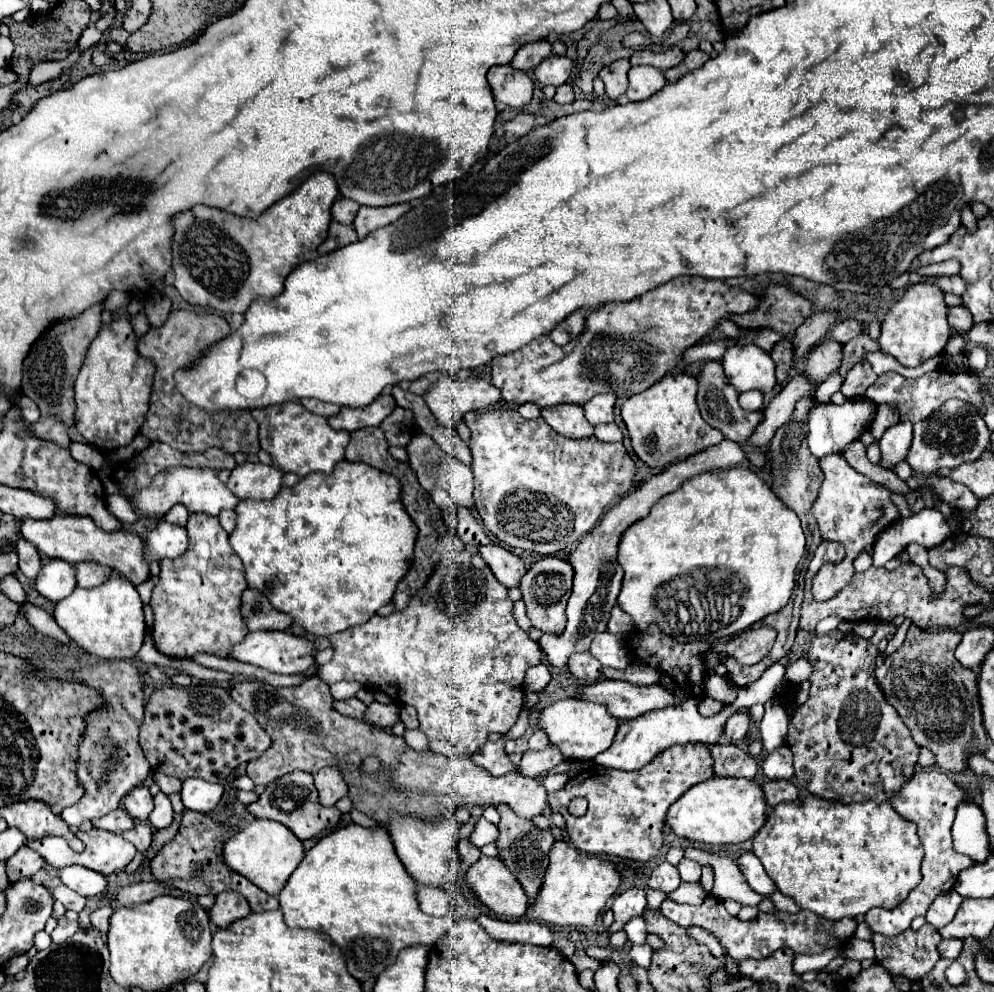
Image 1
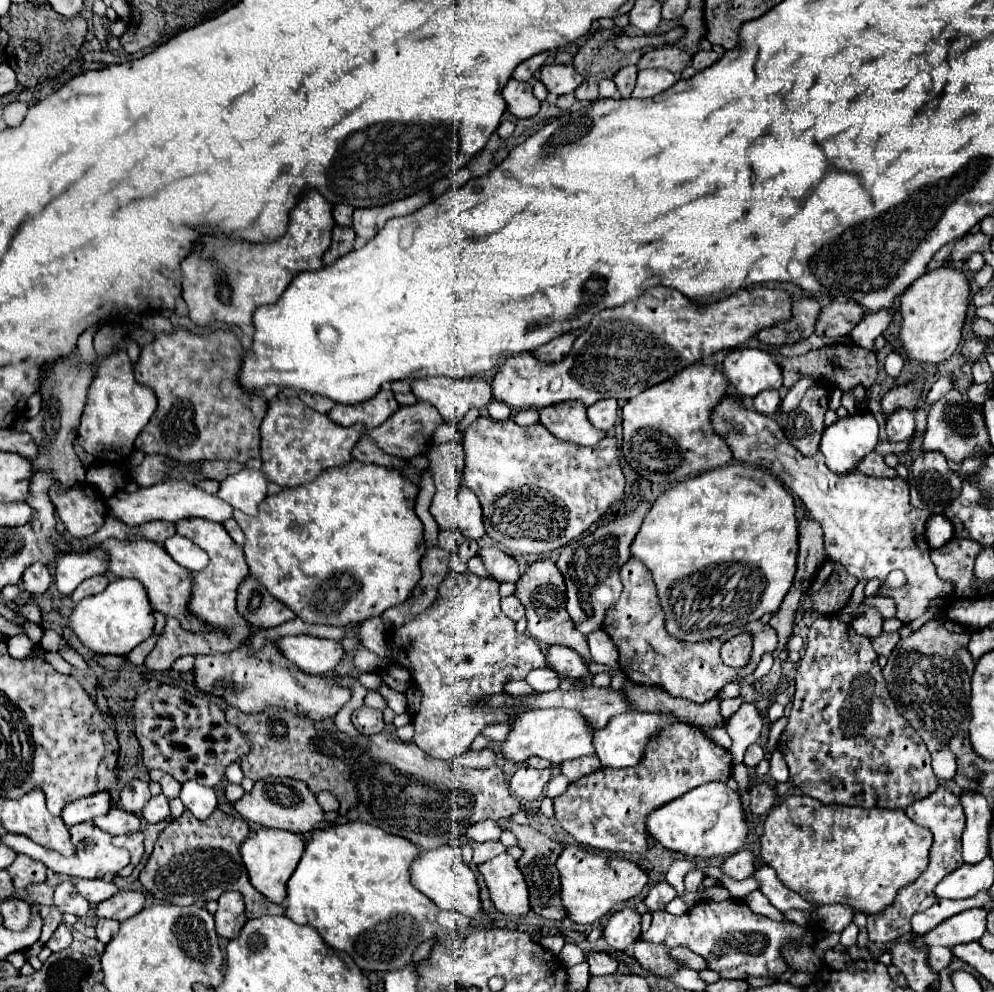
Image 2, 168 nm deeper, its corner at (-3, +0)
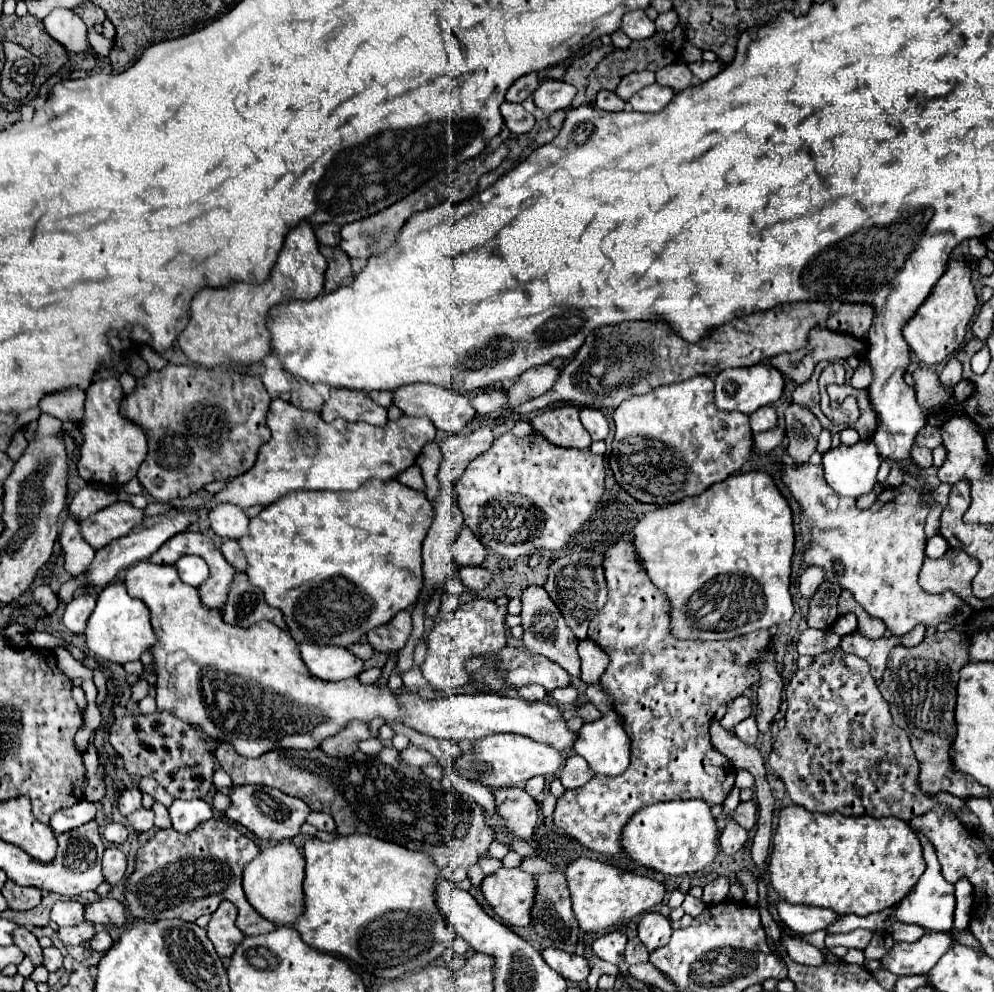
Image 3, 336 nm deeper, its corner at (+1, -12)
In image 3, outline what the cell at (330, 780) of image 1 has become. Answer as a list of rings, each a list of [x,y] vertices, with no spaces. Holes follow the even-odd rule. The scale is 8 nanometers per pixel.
[[[311,812],[311,814],[307,816],[307,822],[309,822],[311,826],[315,826],[317,830],[335,832],[335,822],[333,822],[333,818],[331,818],[329,814],[325,814],[325,812]]]

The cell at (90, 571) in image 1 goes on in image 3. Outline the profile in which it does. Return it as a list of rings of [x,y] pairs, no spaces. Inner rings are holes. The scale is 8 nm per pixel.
[[[79,594],[67,604],[63,612],[63,624],[71,634],[83,634],[93,610],[95,610],[95,598],[91,594]]]

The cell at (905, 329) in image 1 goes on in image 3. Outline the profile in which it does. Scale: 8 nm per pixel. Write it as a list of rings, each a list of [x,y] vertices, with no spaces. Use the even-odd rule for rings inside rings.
[[[963,254],[949,260],[945,274],[939,278],[939,282],[935,284],[929,298],[923,302],[923,306],[917,310],[917,314],[903,328],[903,336],[905,336],[907,344],[911,346],[911,350],[915,352],[915,356],[929,366],[939,364],[939,362],[947,360],[949,356],[957,354],[957,350],[963,344],[967,324],[975,314],[977,294],[971,284],[971,268],[965,260],[967,258]]]

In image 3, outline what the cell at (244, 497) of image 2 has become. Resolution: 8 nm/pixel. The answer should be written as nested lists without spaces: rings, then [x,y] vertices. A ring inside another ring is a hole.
[[[221,504],[209,512],[211,530],[227,540],[239,540],[249,532],[249,518],[233,504]]]

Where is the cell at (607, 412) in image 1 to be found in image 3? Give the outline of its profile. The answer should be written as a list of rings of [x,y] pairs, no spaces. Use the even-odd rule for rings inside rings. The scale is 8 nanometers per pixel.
[[[581,408],[581,422],[589,430],[593,440],[605,440],[607,432],[609,432],[609,424],[607,424],[607,418],[603,416],[601,410]]]

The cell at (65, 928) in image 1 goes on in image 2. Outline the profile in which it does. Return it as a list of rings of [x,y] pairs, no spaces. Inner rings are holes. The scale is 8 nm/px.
[[[61,922],[59,928],[55,930],[55,934],[51,936],[51,940],[45,946],[51,948],[51,952],[59,952],[59,950],[65,950],[67,946],[71,946],[71,942],[73,942],[71,928],[65,922]]]

